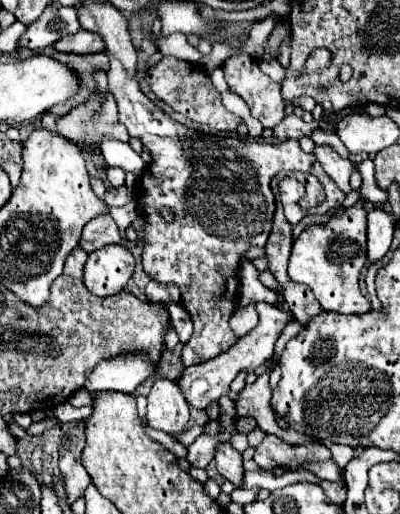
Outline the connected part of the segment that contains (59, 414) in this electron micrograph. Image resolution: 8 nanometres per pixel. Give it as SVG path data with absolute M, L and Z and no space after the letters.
M62 402L54 408L54 418L58 422L78 422L78 420L86 420L92 412L92 404L90 406L82 406L82 408L74 408L70 402Z

